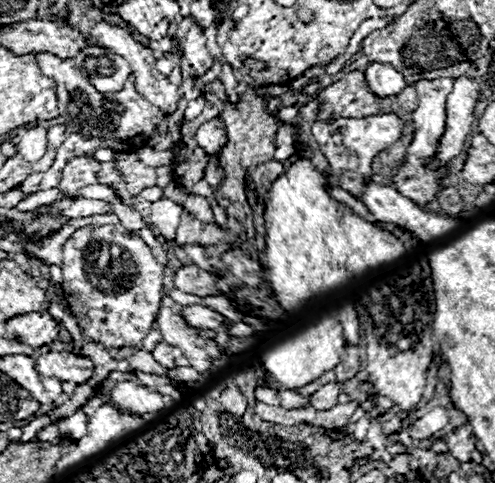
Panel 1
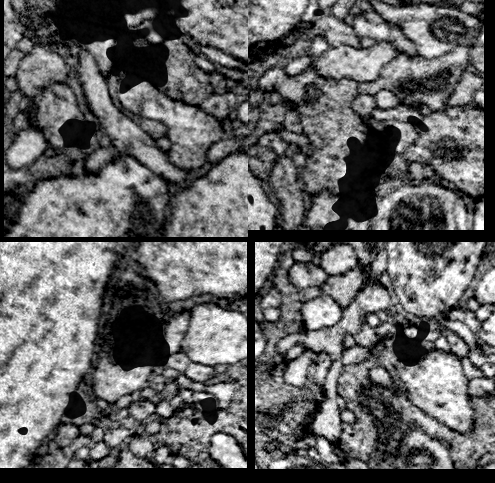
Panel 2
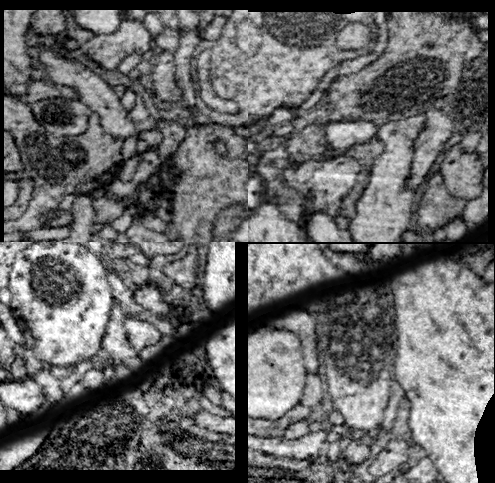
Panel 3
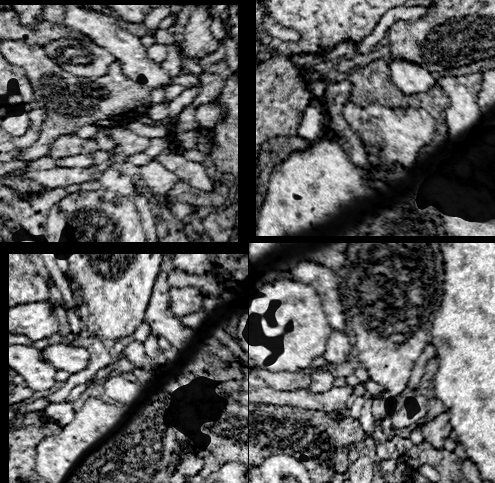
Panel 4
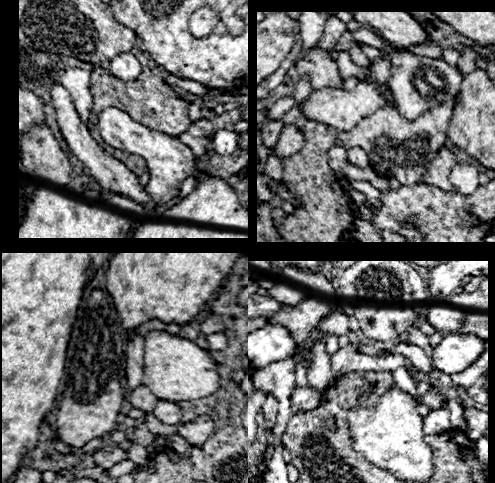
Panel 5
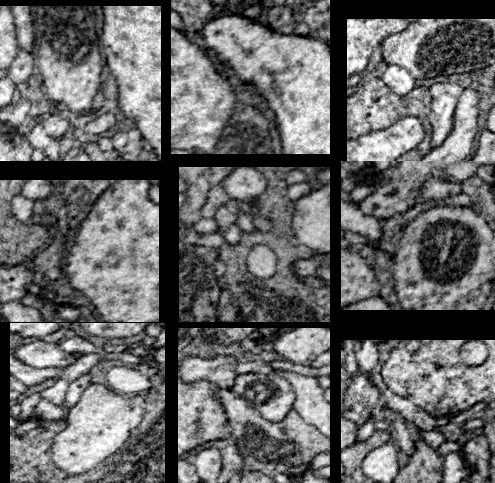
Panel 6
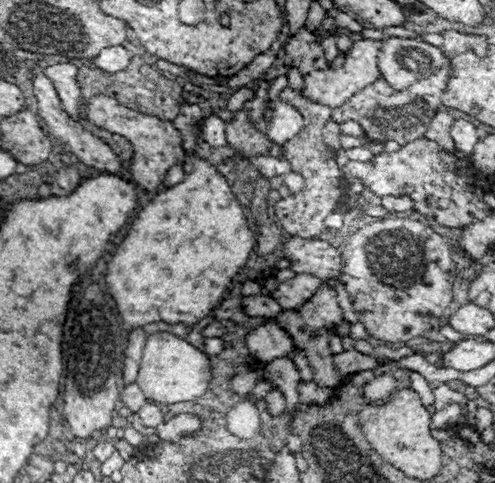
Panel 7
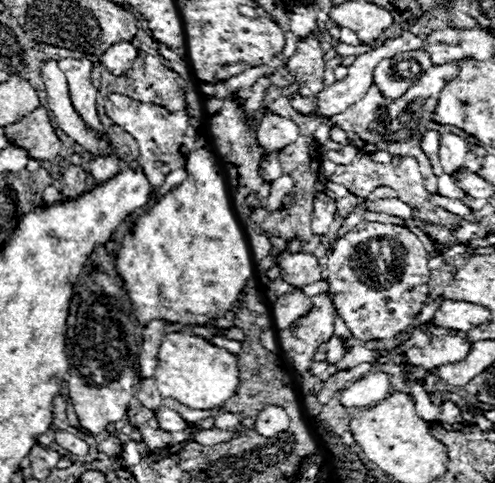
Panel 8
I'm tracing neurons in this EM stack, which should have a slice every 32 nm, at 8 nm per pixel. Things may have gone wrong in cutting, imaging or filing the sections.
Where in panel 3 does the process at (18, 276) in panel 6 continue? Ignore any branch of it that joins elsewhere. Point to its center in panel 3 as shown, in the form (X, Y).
(147, 296)

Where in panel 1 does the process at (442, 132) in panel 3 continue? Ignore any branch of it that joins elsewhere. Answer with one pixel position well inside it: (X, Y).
(458, 115)

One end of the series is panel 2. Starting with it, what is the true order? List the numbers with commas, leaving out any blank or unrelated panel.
2, 5, 7, 6, 8, 1, 4, 3

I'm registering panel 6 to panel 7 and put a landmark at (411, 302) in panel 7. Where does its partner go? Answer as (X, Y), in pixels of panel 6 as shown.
(431, 296)

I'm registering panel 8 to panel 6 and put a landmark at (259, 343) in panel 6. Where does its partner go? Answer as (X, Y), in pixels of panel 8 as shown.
(411, 19)

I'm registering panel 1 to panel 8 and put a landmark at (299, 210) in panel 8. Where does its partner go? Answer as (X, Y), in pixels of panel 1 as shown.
(190, 219)

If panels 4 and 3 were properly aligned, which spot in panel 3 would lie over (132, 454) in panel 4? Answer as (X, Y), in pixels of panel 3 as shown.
(88, 464)

